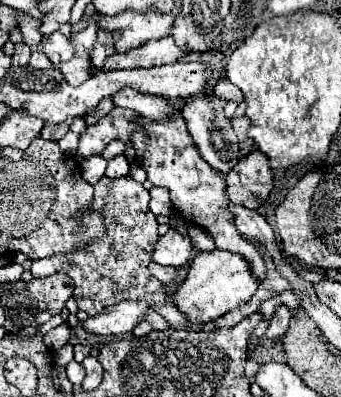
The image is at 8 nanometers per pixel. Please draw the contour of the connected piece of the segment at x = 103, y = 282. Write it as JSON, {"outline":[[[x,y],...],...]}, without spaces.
{"outline":[[[130,174],[114,180],[102,176],[94,184],[94,210],[104,216],[108,234],[102,240],[90,242],[86,250],[56,254],[32,262],[32,276],[44,278],[58,272],[70,276],[74,280],[74,300],[78,310],[84,310],[88,316],[96,316],[106,306],[124,300],[146,300],[154,306],[164,306],[168,302],[164,284],[148,272],[148,264],[152,262],[152,252],[158,242],[158,222],[148,204],[148,190]]]}

